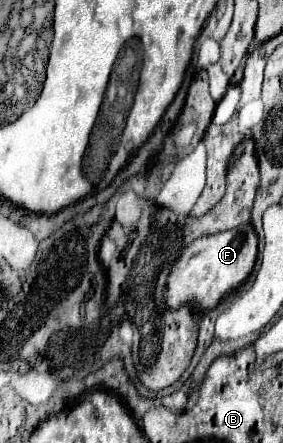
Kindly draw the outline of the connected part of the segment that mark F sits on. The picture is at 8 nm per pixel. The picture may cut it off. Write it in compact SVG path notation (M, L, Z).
M250 223L234 227L214 237L196 239L196 243L184 247L178 263L168 279L166 303L168 307L180 307L184 303L194 305L200 311L214 309L218 301L236 289L252 271L258 253L258 237Z

